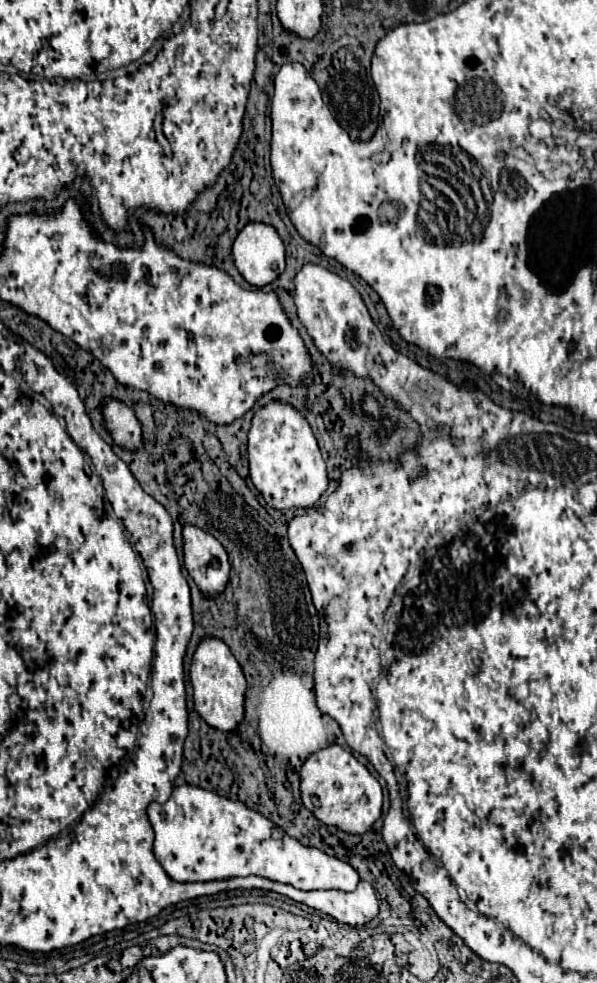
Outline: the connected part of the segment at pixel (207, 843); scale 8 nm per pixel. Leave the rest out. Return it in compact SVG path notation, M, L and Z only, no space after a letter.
M177 786L173 788L171 798L167 804L157 804L151 802L147 808L149 822L155 830L155 858L163 866L163 870L177 882L209 882L209 880L219 880L219 878L233 878L233 876L249 876L257 874L275 882L287 882L299 890L345 890L351 892L359 884L359 874L355 868L351 868L347 862L329 856L313 846L303 846L297 838L285 836L285 840L273 840L271 838L271 828L273 822L265 818L263 814L255 812L253 808L245 806L239 800L229 800L223 798L215 792L203 790L199 786Z

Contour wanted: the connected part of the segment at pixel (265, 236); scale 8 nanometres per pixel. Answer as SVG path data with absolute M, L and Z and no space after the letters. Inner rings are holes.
M249 222L235 238L233 260L249 284L265 286L283 272L285 244L271 224Z

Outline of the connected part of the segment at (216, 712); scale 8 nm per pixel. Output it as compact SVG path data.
M205 636L191 660L191 684L193 684L193 700L199 716L213 728L219 730L237 730L237 724L243 718L243 696L245 696L245 674L231 654L229 646L215 638Z

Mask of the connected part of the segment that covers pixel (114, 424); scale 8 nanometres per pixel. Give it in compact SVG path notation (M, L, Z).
M105 398L101 414L105 428L119 448L125 448L129 452L139 452L143 448L141 424L127 404L115 398Z

